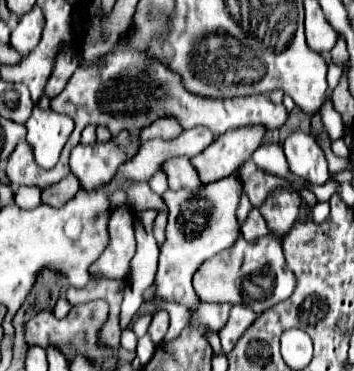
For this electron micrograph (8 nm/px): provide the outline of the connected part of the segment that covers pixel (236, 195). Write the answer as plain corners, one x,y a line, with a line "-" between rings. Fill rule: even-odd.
233,172
227,178
217,182
205,184
203,188
189,192
189,190
167,190
163,194
163,202
169,212
165,242
159,254
159,270
157,270
157,292
151,302
163,298
167,302
179,302
187,310
193,310
199,300
191,288
191,276
199,268
199,264
213,254
227,250
233,246
235,238
239,238
239,222
237,222
237,208
243,194
243,182
239,182
239,172

